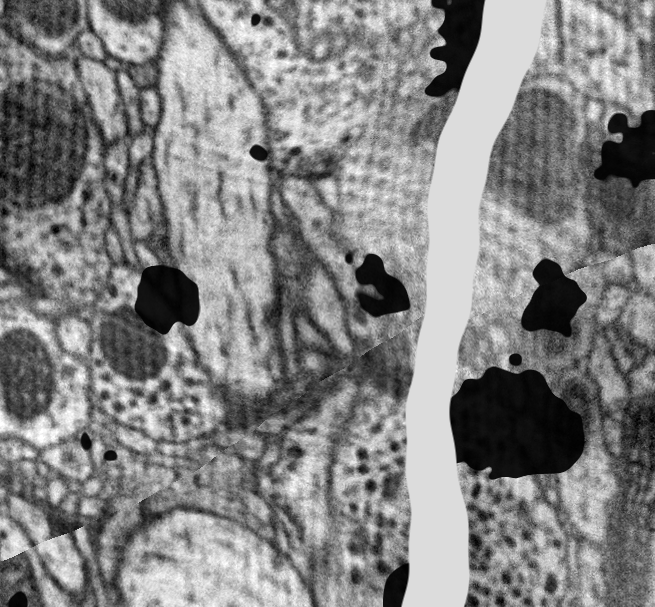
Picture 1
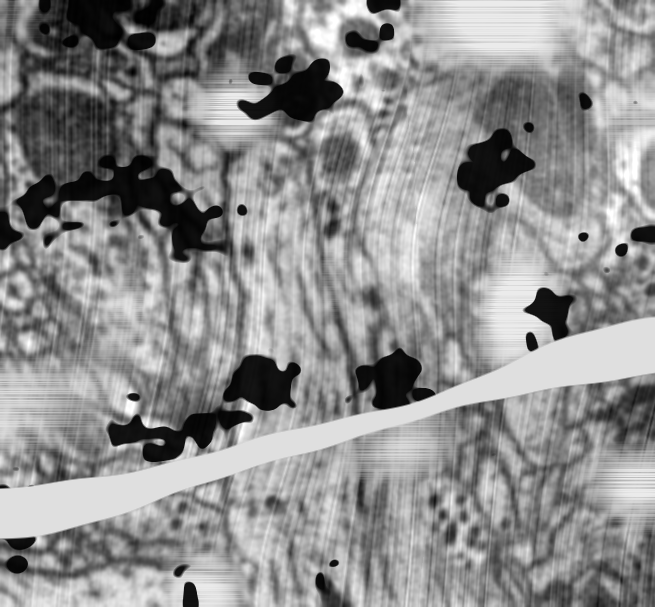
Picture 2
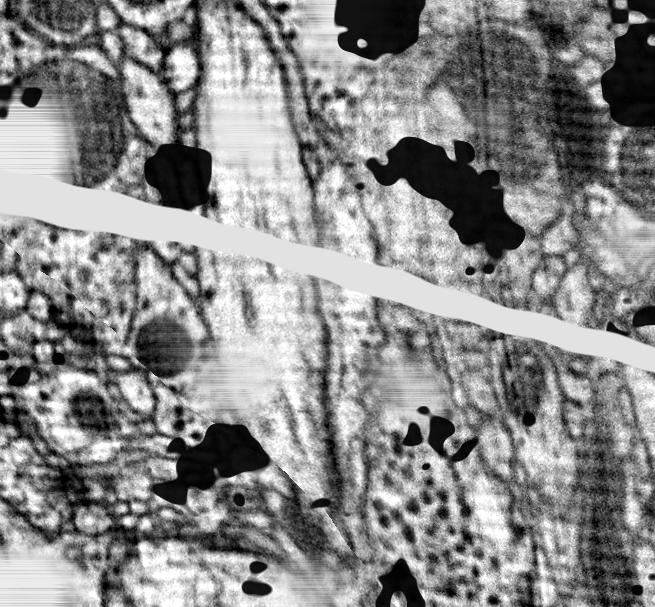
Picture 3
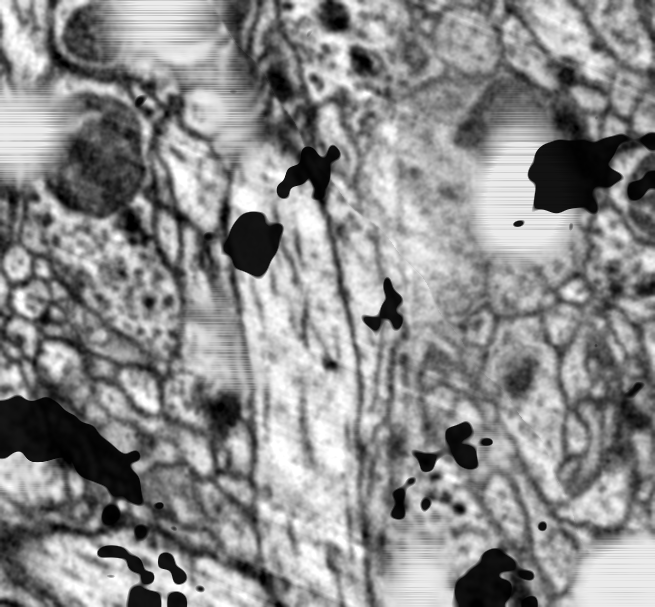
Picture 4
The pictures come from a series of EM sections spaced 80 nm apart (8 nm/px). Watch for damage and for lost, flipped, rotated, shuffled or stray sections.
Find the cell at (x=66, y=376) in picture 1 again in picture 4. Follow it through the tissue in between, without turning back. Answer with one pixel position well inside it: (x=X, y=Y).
(x=60, y=363)

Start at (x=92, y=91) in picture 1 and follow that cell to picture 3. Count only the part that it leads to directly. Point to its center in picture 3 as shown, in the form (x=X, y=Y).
(x=150, y=104)

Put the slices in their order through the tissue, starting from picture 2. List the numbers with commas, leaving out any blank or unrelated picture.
2, 4, 3, 1

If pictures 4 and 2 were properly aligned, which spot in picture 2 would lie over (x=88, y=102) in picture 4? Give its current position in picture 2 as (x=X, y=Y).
(x=57, y=90)

